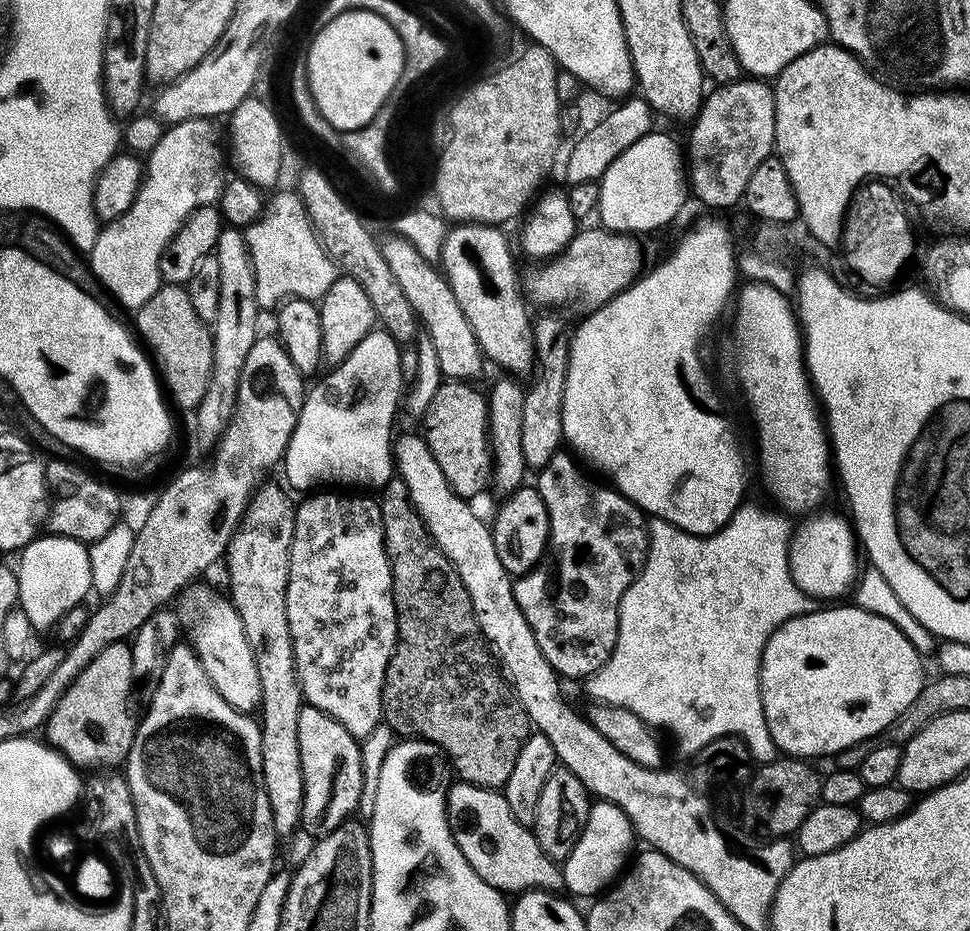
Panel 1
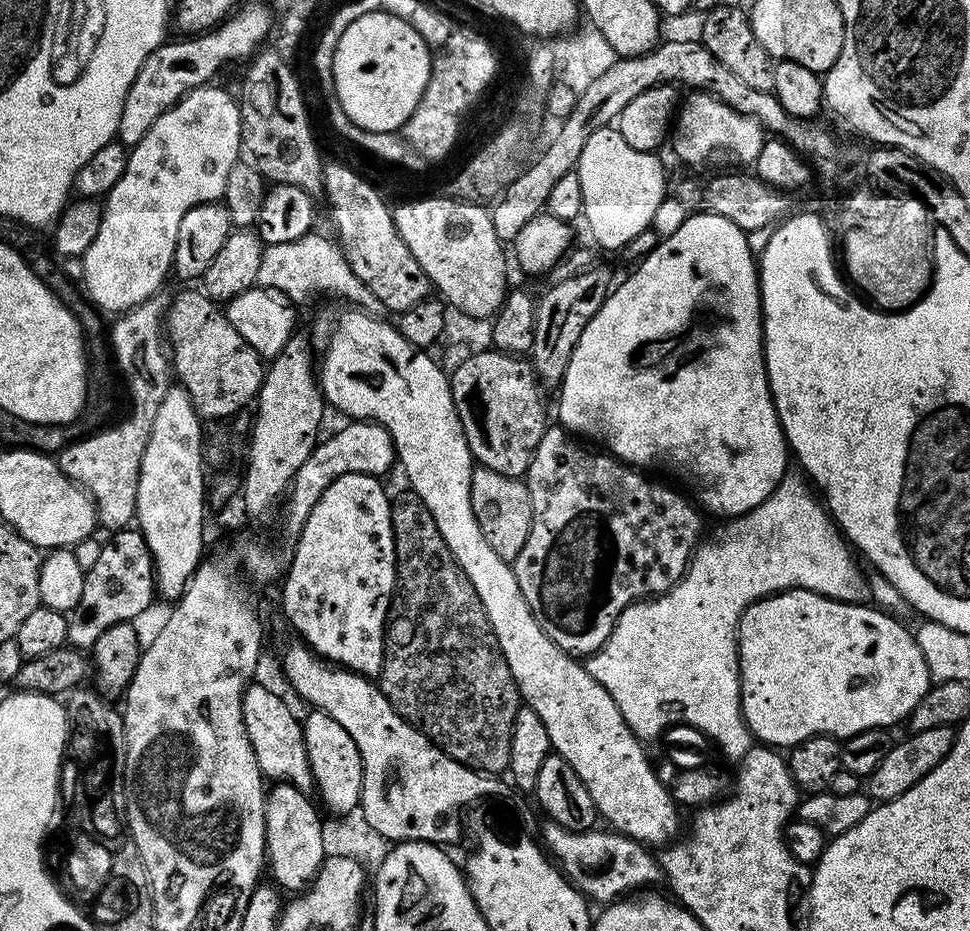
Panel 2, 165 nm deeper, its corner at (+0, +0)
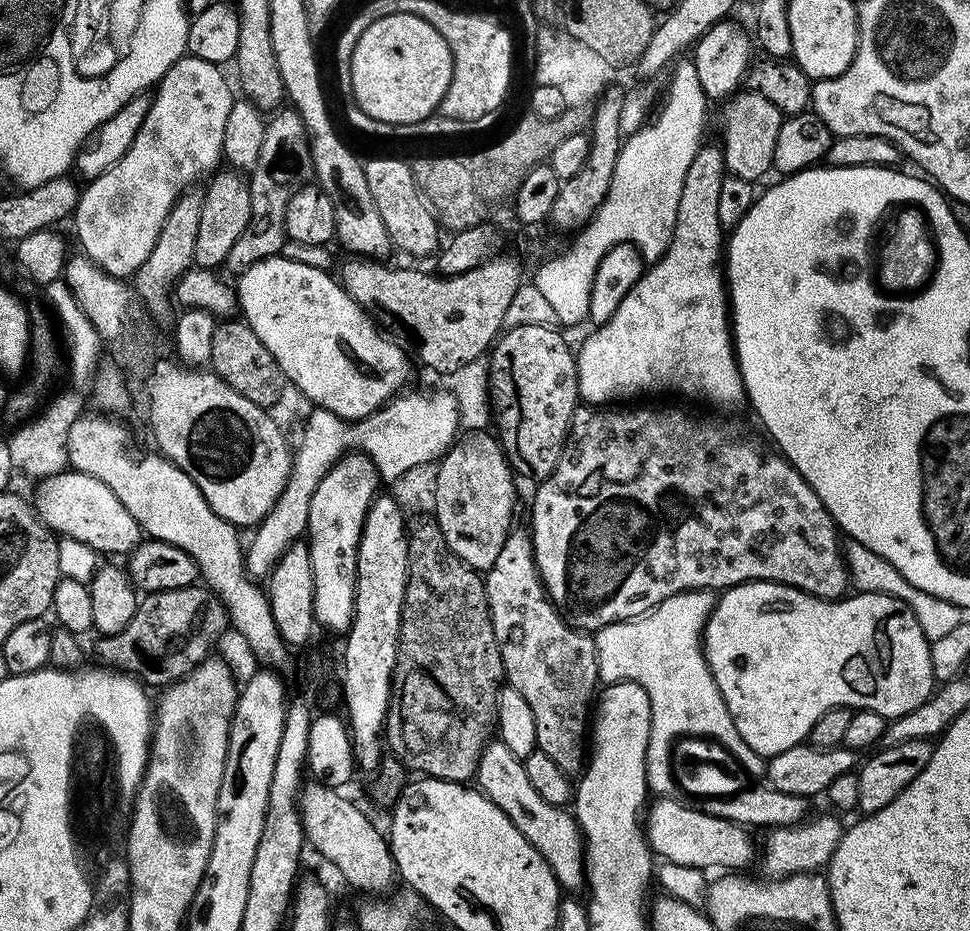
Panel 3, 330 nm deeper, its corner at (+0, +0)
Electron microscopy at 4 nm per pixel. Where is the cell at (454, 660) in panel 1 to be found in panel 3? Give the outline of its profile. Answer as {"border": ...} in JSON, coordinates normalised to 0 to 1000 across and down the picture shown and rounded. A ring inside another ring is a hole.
{"border":[[[429,552],[420,560],[421,569],[421,620],[416,631],[416,650],[412,665],[412,680],[408,691],[408,714],[404,721],[404,744],[400,751],[400,771],[398,774],[398,803],[418,826],[426,825],[429,831],[436,831],[446,838],[469,838],[482,840],[490,835],[491,824],[500,799],[504,798],[511,781],[511,755],[515,741],[521,734],[518,702],[513,698],[513,690],[509,685],[509,672],[503,658],[503,643],[496,615],[476,604],[460,586],[460,578],[456,578],[456,569],[452,565],[448,553]]]}

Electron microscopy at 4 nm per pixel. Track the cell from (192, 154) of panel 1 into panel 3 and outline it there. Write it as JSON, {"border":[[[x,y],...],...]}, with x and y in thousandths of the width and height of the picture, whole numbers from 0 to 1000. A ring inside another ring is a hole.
{"border":[[[187,60],[160,91],[151,131],[138,144],[134,161],[109,187],[90,194],[84,205],[76,229],[78,253],[87,265],[86,274],[113,295],[139,298],[146,281],[155,277],[163,247],[167,247],[181,214],[199,201],[209,185],[218,186],[222,176],[228,175],[229,144],[241,100],[227,77],[224,70],[208,62]]]}

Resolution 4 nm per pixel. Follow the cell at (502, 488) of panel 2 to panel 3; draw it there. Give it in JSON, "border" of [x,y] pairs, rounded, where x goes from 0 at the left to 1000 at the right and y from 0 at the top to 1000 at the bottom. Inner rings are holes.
{"border":[[[479,463],[452,494],[451,536],[447,553],[467,595],[486,610],[509,608],[513,591],[530,566],[532,520],[520,482],[506,463]]]}

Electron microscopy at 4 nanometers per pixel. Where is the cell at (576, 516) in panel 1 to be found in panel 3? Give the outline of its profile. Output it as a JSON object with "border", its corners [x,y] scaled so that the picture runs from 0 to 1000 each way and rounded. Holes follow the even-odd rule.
{"border":[[[596,436],[590,446],[590,458],[586,465],[586,472],[581,474],[581,482],[577,489],[577,495],[572,505],[567,509],[567,513],[556,517],[552,521],[553,534],[548,537],[548,590],[553,600],[553,610],[557,614],[557,620],[561,626],[561,633],[565,636],[565,643],[569,646],[577,655],[578,662],[592,675],[597,675],[607,681],[613,681],[620,675],[636,670],[639,666],[654,666],[658,662],[664,662],[678,652],[687,642],[698,640],[701,636],[716,636],[719,634],[749,634],[759,627],[770,627],[773,623],[793,623],[799,627],[809,627],[815,632],[822,632],[828,636],[834,636],[837,640],[842,640],[848,644],[867,643],[875,635],[876,624],[874,606],[871,602],[871,590],[868,588],[868,573],[862,565],[862,560],[858,553],[849,547],[849,540],[839,531],[837,523],[827,513],[827,509],[813,494],[809,494],[807,489],[791,490],[788,481],[779,473],[774,473],[765,461],[759,455],[749,455],[746,451],[716,451],[709,443],[704,443],[701,438],[652,438],[656,436]]]}

